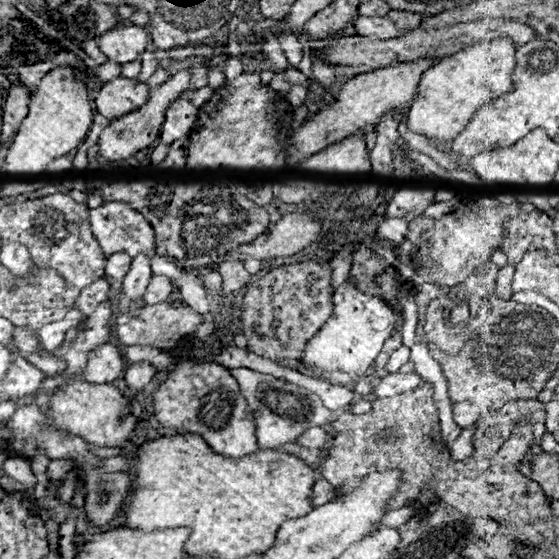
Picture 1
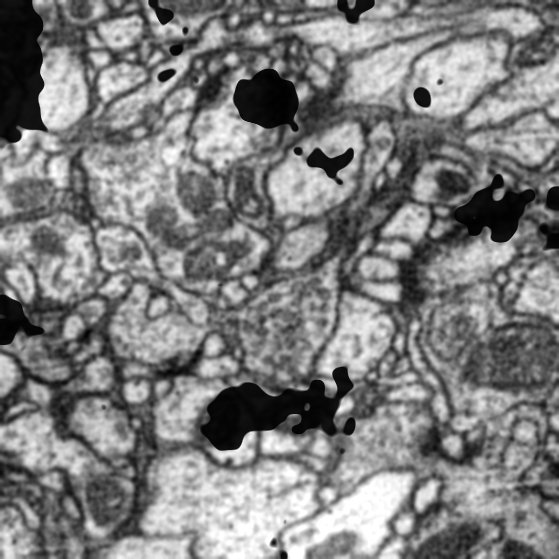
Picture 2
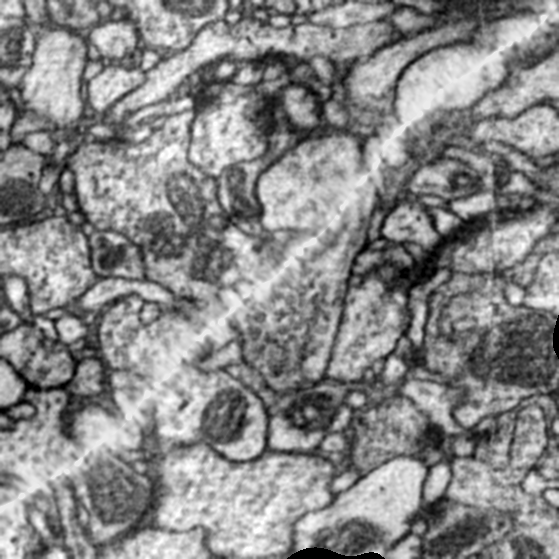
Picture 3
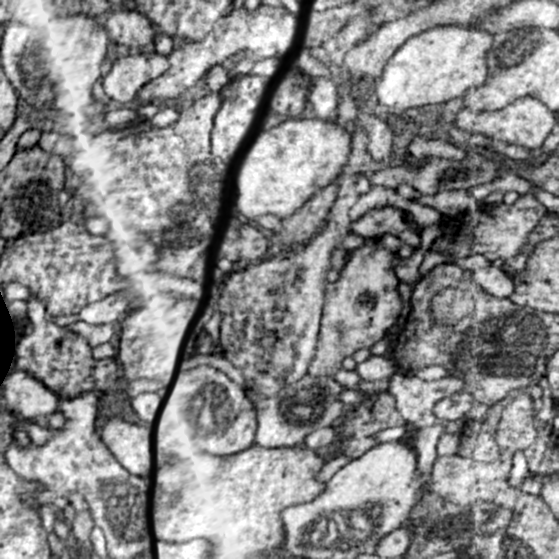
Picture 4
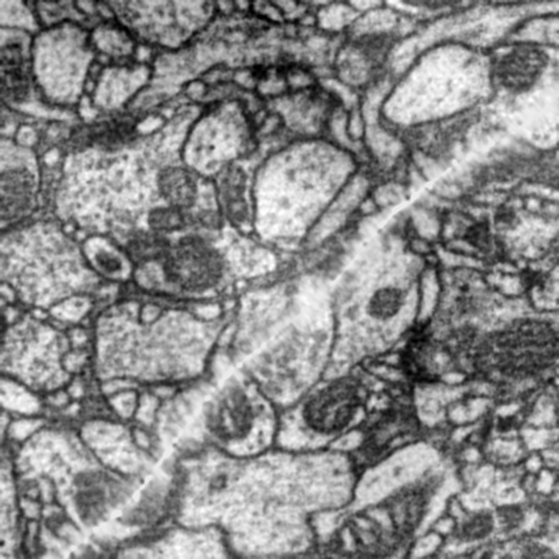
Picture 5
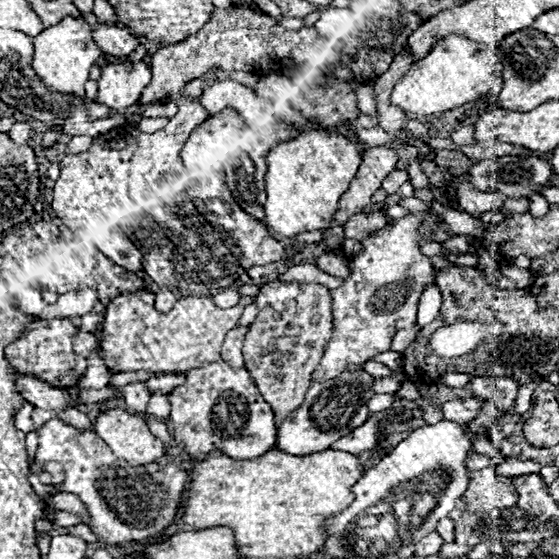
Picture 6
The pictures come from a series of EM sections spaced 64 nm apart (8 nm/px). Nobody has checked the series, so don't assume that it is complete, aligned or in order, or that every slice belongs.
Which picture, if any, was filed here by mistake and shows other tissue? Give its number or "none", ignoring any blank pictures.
none

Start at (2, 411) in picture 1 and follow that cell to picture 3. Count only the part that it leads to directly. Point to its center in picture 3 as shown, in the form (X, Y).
(24, 410)

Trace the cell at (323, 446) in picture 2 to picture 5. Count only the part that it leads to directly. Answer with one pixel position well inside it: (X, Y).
(355, 440)

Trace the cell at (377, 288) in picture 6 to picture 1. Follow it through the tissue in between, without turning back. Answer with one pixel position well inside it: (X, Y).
(355, 334)

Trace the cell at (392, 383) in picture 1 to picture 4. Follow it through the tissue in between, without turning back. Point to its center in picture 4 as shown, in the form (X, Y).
(417, 398)

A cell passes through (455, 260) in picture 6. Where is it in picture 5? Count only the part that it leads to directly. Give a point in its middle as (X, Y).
(450, 260)

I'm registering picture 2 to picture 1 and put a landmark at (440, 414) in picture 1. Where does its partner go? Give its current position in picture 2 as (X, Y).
(440, 423)

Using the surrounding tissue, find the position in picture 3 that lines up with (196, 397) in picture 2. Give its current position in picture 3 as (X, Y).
(201, 391)

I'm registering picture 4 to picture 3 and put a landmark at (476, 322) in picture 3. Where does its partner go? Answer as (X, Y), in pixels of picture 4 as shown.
(459, 317)

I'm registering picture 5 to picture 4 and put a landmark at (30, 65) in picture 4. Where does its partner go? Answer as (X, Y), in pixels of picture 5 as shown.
(6, 60)

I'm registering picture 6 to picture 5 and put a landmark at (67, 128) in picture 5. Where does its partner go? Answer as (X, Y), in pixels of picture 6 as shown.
(67, 127)

